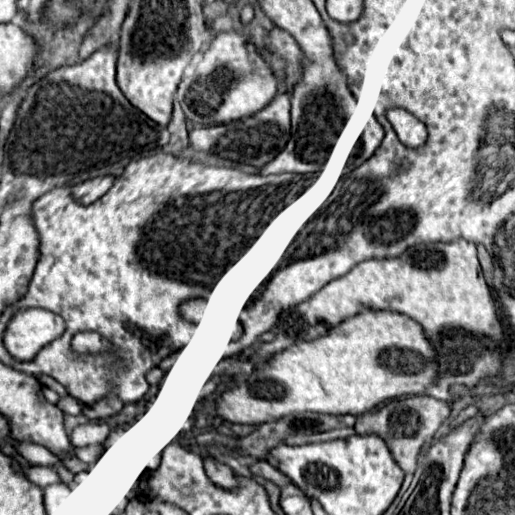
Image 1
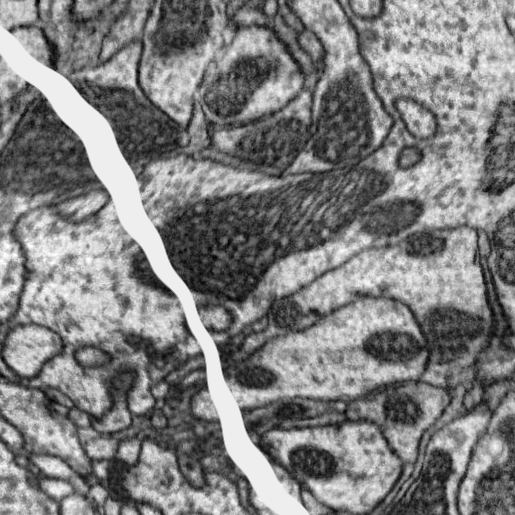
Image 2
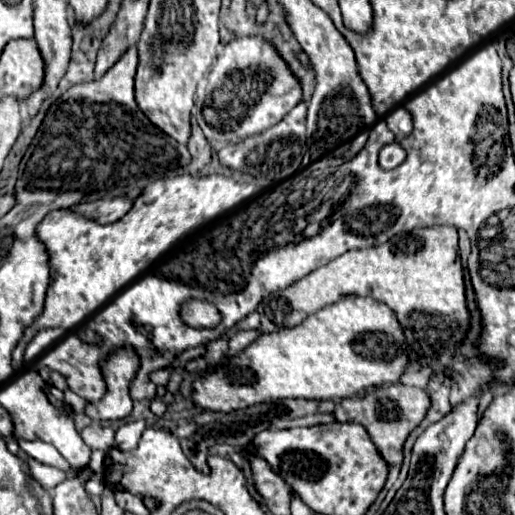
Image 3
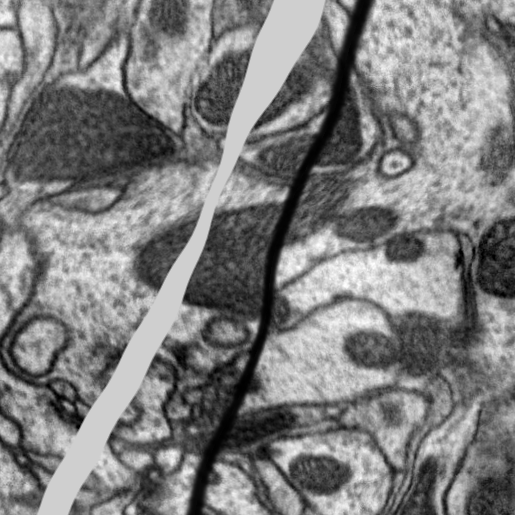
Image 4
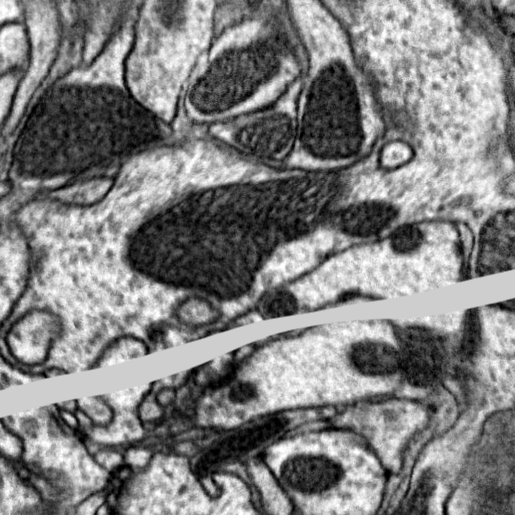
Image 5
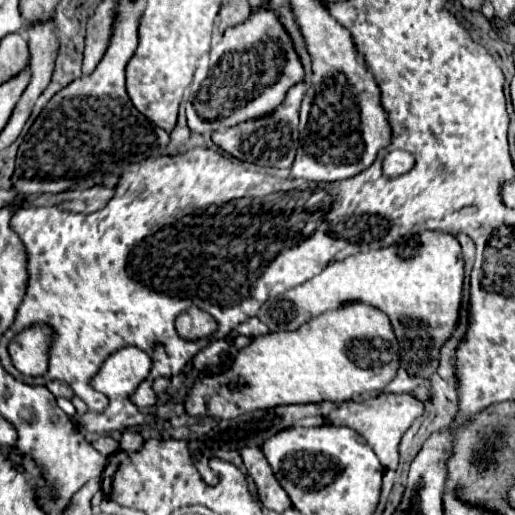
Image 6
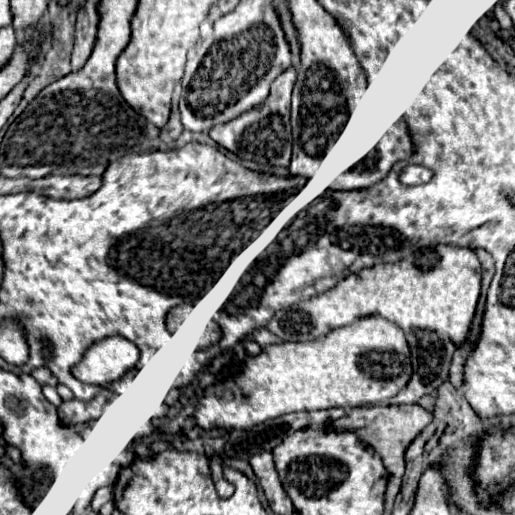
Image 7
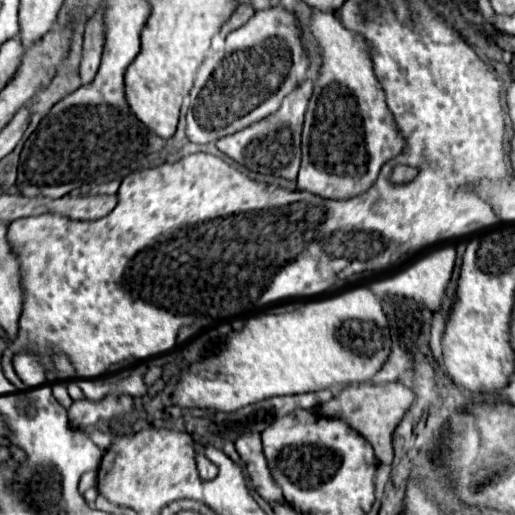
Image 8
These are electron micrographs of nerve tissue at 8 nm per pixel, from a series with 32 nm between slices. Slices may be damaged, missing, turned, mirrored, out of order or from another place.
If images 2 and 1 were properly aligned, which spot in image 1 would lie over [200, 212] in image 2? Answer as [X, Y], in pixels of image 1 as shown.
[180, 206]

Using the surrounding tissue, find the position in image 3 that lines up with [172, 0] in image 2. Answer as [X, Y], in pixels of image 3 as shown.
[165, 12]

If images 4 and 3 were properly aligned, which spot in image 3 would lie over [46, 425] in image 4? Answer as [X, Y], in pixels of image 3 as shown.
[35, 413]

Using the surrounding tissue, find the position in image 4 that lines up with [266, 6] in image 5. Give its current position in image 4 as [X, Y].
[263, 8]

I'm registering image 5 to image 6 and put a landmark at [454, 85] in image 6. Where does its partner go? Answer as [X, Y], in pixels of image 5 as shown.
[452, 75]

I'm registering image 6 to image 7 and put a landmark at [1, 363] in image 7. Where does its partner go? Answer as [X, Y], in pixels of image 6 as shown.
[16, 375]

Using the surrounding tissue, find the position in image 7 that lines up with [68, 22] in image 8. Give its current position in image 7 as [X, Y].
[59, 11]

